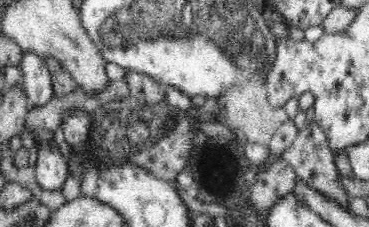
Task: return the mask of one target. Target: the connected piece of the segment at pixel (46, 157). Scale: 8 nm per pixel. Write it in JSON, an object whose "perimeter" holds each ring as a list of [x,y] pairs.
{"perimeter":[[[55,141],[37,144],[38,158],[33,166],[35,180],[40,190],[59,191],[68,174],[68,163],[65,161]]]}

